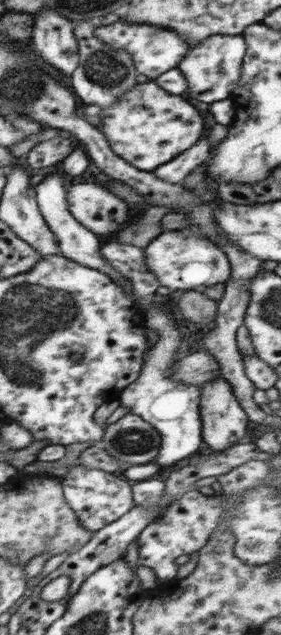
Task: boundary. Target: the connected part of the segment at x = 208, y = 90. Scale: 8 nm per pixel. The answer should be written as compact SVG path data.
M214 35L189 49L187 55L177 66L187 80L187 95L199 102L207 102L207 104L229 98L233 88L239 82L246 48L247 45L242 35Z

